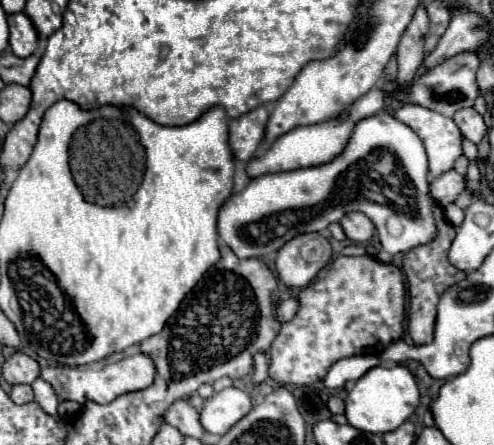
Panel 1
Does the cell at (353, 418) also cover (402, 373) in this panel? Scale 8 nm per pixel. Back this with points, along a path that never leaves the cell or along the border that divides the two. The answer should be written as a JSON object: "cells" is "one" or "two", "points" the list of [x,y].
{"cells":"one","points":[[354,414],[371,403]]}

